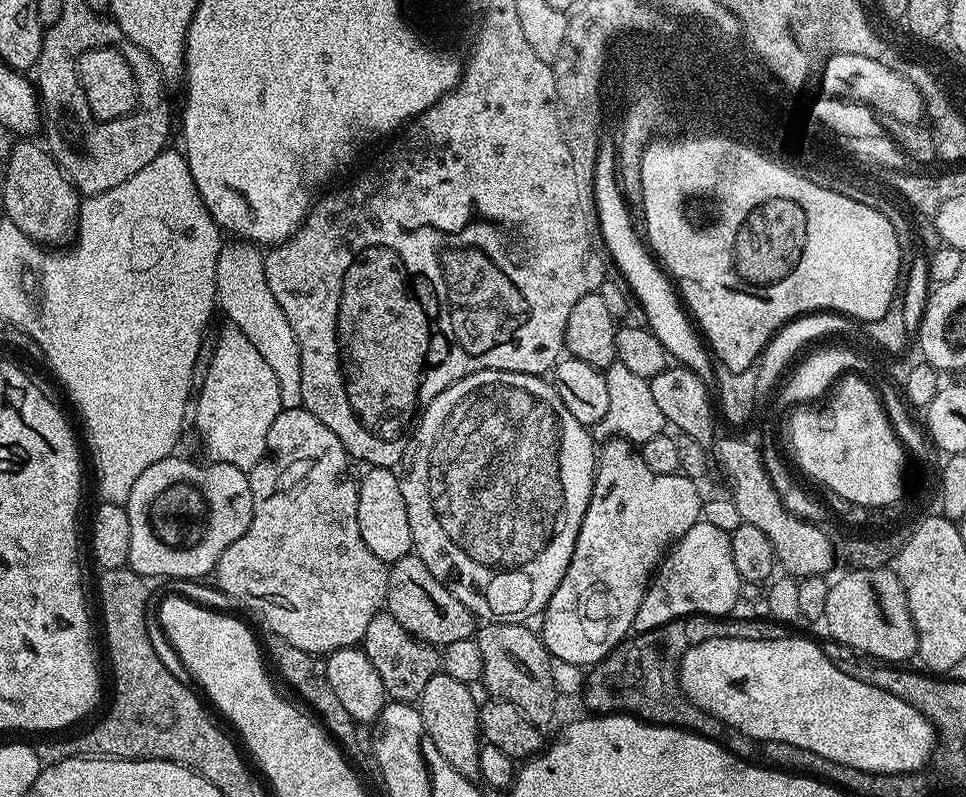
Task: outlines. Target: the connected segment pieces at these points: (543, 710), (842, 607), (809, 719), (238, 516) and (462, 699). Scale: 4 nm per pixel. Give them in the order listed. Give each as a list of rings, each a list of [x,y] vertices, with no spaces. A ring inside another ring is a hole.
[[[488,622],[479,629],[475,637],[481,648],[482,684],[489,688],[498,700],[509,700],[515,704],[533,724],[545,726],[556,712],[558,693],[552,677],[553,657],[544,648],[543,639],[528,629],[527,623],[497,624]]]
[[[891,567],[878,569],[852,568],[841,580],[832,580],[826,594],[826,610],[822,621],[828,627],[828,636],[844,644],[853,652],[876,662],[908,662],[916,656],[916,631],[908,613],[902,582]]]
[[[786,634],[782,638],[775,640],[747,640],[746,638],[710,638],[706,642],[691,644],[684,651],[684,657],[680,659],[678,673],[680,672],[679,691],[689,696],[702,710],[706,710],[714,718],[718,718],[722,723],[727,724],[729,729],[741,732],[744,736],[749,736],[752,740],[765,740],[768,744],[789,744],[792,750],[801,748],[810,750],[810,754],[822,754],[822,758],[830,758],[830,762],[838,762],[842,766],[850,766],[854,770],[866,770],[867,772],[877,772],[878,774],[902,774],[903,772],[921,771],[931,761],[934,749],[938,743],[936,729],[931,722],[920,713],[910,702],[890,694],[886,690],[878,690],[878,686],[870,686],[834,666],[830,658],[826,658],[823,647],[812,640],[807,640],[804,636],[792,636]]]
[[[173,454],[162,458],[162,462],[154,462],[154,466],[150,466],[150,470],[144,471],[138,477],[138,482],[134,482],[134,490],[130,490],[126,505],[130,518],[127,567],[134,569],[139,576],[173,576],[176,580],[196,580],[207,572],[208,575],[215,573],[218,558],[222,558],[226,546],[230,546],[230,542],[238,542],[238,538],[246,534],[252,517],[248,472],[229,464],[204,464],[195,464],[192,460],[183,460],[180,454]]]
[[[443,670],[436,673],[430,682],[426,682],[426,690],[422,690],[418,707],[422,726],[426,726],[426,734],[430,734],[430,742],[438,746],[438,754],[458,770],[467,780],[475,781],[480,775],[478,754],[482,747],[480,735],[480,710],[478,699],[473,689]]]

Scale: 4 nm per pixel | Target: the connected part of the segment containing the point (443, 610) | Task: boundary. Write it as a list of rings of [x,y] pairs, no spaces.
[[[415,554],[406,555],[390,565],[386,611],[404,630],[427,644],[437,646],[473,639],[478,628],[477,617],[473,616],[472,611],[462,606],[462,602],[458,602],[458,598],[454,598],[454,594],[450,594],[450,590],[442,586],[442,582],[438,582],[438,578],[434,578],[434,574],[426,570],[426,562],[422,562],[422,558]]]

